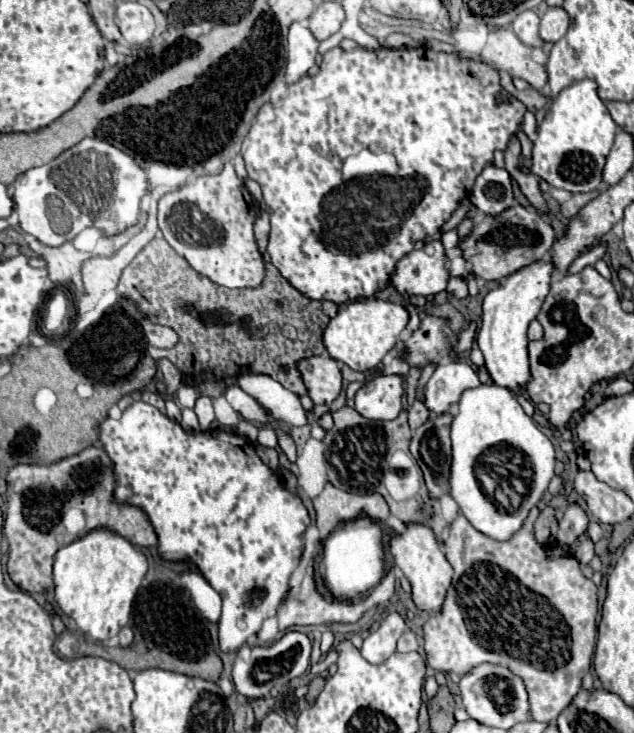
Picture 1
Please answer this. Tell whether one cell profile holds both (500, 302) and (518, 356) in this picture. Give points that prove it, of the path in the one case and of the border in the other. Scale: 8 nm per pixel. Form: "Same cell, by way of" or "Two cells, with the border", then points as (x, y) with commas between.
Same cell, by way of (501, 351)

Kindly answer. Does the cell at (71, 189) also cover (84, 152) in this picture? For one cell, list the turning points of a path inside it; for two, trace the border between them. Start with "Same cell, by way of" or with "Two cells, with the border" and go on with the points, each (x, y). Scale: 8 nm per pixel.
Same cell, by way of (76, 173)

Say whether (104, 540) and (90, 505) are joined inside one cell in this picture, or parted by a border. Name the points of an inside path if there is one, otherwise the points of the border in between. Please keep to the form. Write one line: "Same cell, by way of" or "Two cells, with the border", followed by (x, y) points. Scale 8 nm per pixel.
Two cells, with the border (88, 532), (95, 529), (111, 530), (113, 533), (118, 534), (118, 536), (129, 540), (137, 549), (144, 551)

